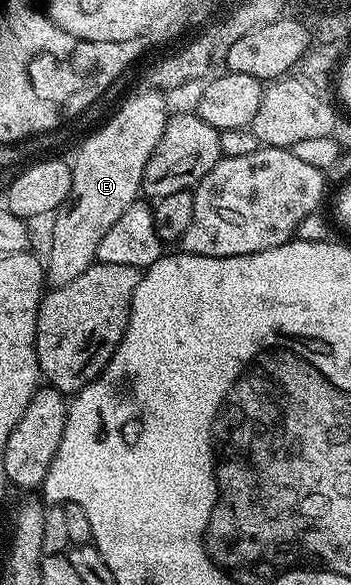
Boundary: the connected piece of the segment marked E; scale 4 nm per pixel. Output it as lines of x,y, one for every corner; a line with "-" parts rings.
143,90
143,93
129,99
113,118
111,116
86,137
88,139
77,152
77,159
72,159
73,179
69,200
56,215
58,218
53,226
53,243
49,246
47,282
50,287
71,284
75,276
83,276
83,272
87,272
87,268
97,261
99,240
103,240
111,224
115,224
115,220
119,220
119,216
123,216
123,212
127,212
127,208
138,201
143,190
143,172
147,168
147,160
151,160
151,153
158,147
169,119
165,98
166,95
160,91

